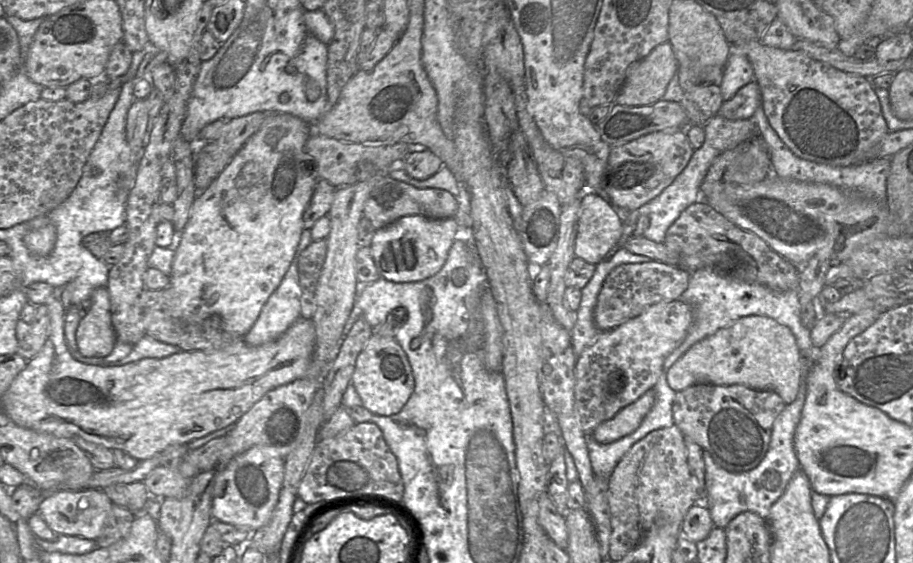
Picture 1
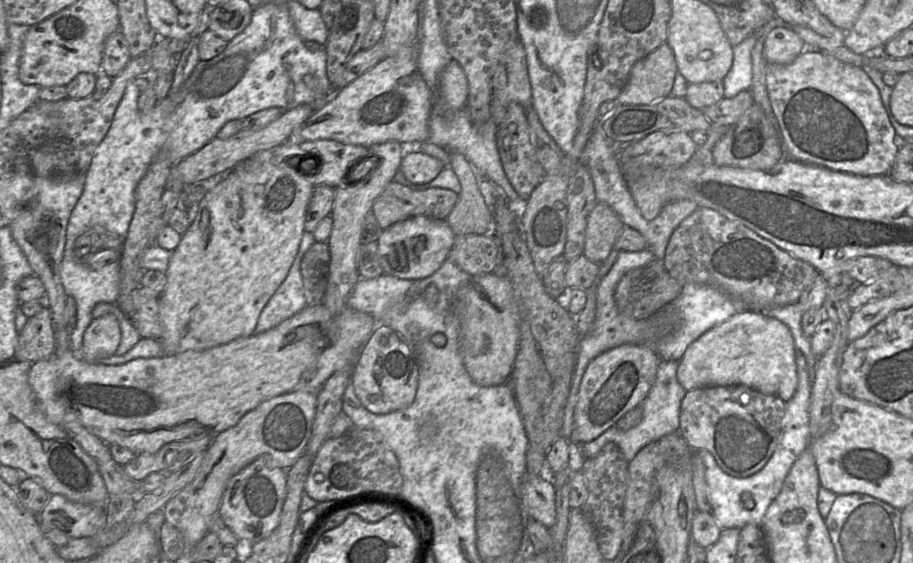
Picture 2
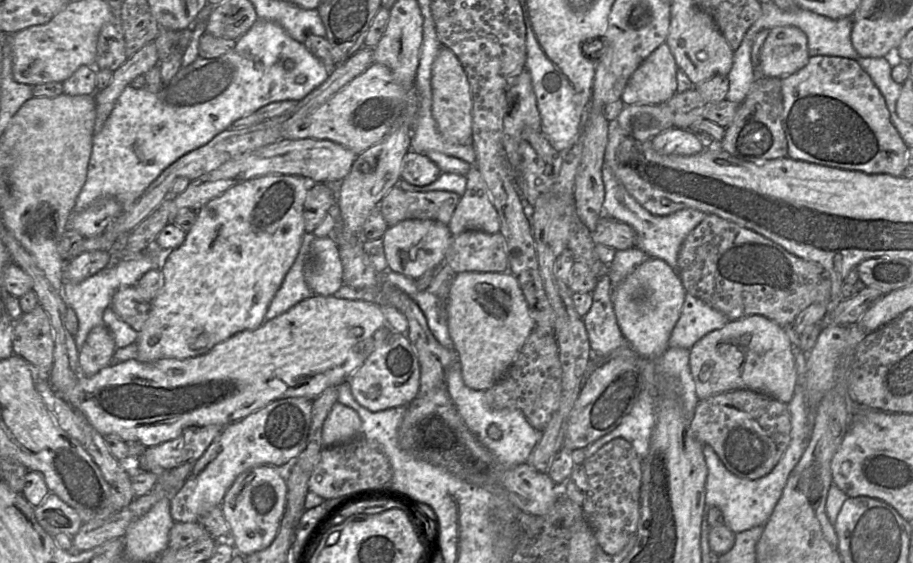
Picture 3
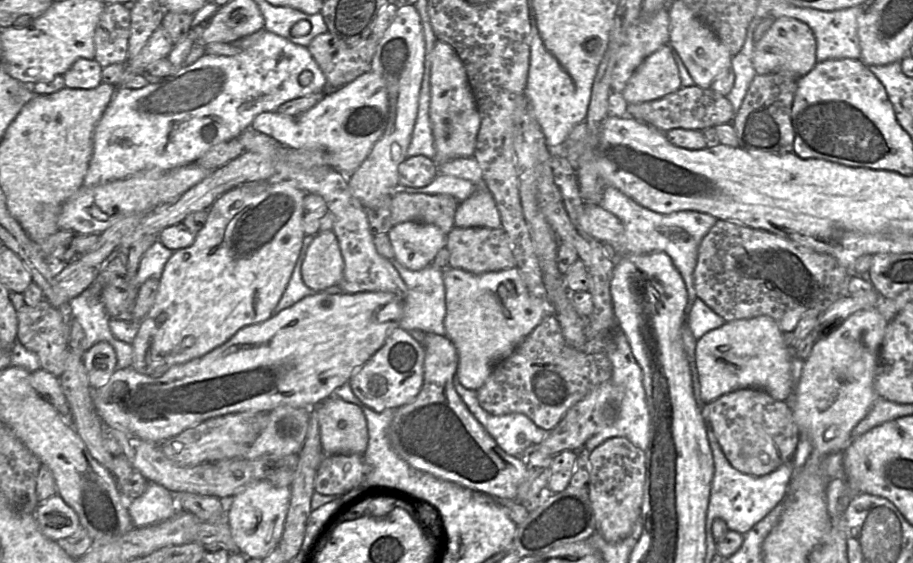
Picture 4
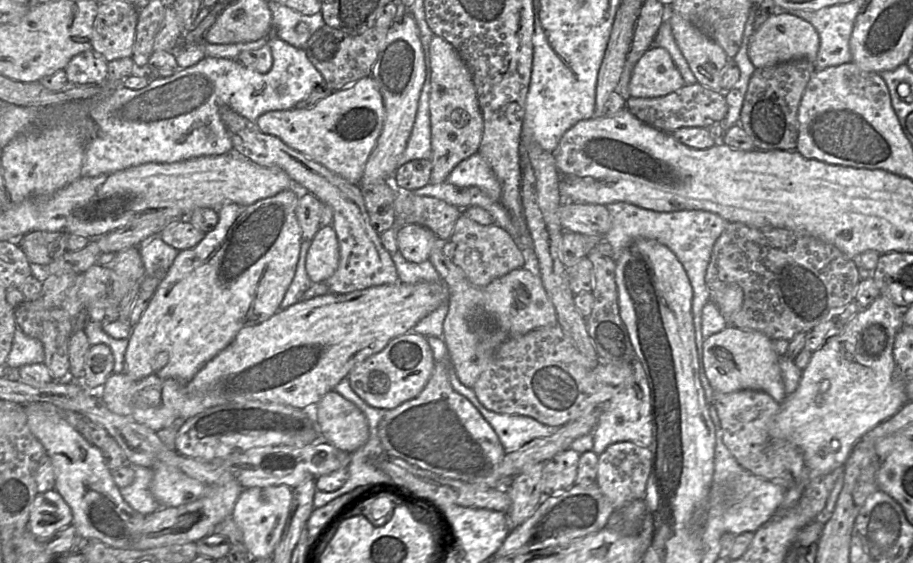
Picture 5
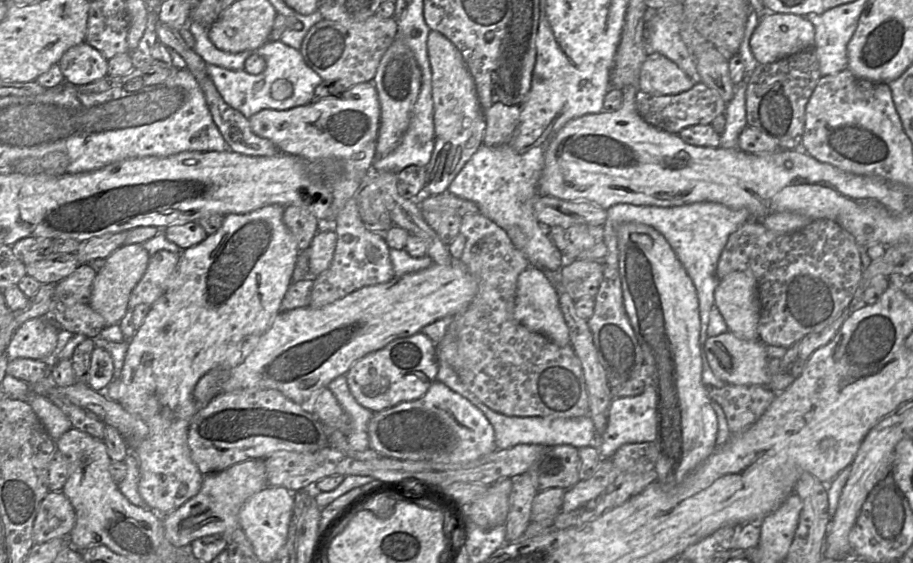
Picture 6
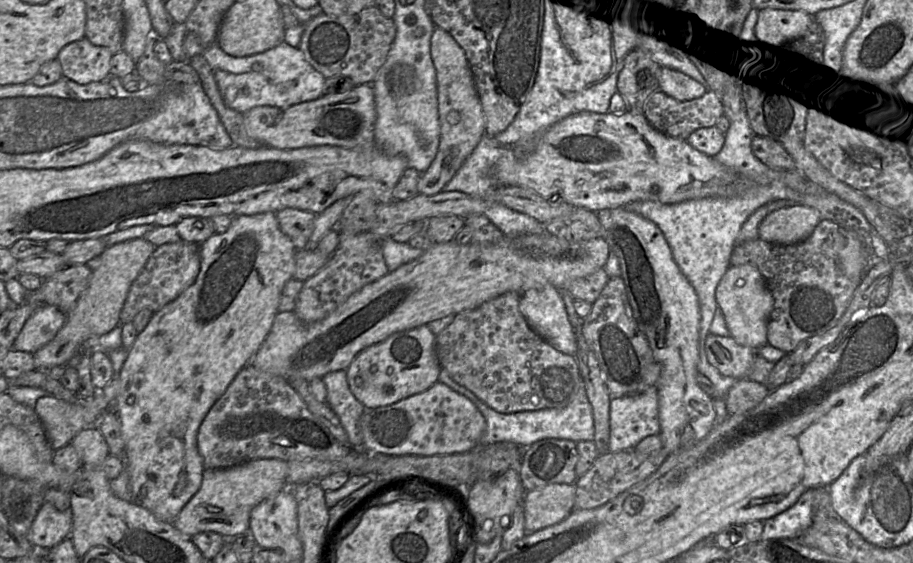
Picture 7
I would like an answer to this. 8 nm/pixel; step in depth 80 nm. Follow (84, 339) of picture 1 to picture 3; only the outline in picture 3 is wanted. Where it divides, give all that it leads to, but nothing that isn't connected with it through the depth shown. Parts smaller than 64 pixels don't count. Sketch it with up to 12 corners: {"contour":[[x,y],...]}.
{"contour":[[90,330],[79,351],[84,376],[111,365],[116,350],[111,331]]}

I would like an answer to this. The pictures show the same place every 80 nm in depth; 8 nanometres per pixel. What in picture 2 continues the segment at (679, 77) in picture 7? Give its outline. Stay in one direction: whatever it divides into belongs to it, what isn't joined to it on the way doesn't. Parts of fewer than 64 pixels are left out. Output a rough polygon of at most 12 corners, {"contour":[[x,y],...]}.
{"contour":[[664,42],[634,64],[616,98],[649,105],[670,96],[678,72]]}

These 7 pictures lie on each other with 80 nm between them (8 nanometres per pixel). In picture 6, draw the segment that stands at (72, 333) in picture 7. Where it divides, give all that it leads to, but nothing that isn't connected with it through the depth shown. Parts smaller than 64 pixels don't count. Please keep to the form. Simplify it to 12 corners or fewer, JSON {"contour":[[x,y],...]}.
{"contour":[[123,245],[92,284],[91,307],[106,327],[120,323],[150,254]]}

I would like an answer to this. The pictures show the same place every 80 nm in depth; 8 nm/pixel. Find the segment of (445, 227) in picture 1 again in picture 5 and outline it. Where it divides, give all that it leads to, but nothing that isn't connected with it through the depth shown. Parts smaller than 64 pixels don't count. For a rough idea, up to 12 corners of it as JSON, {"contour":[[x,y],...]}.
{"contour":[[420,225],[397,228],[398,252],[429,260],[437,236]]}

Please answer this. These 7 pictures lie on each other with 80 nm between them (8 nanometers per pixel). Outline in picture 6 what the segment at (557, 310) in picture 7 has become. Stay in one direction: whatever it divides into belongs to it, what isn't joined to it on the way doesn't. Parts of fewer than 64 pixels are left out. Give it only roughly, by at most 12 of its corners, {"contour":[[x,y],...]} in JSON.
{"contour":[[538,267],[518,277],[514,317],[570,345],[558,291]]}

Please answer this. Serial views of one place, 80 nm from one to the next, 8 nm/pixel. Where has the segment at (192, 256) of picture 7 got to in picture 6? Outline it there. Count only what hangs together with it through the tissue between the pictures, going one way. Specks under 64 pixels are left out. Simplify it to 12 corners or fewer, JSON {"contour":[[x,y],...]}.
{"contour":[[180,254],[150,256],[128,308],[151,306],[165,292]]}

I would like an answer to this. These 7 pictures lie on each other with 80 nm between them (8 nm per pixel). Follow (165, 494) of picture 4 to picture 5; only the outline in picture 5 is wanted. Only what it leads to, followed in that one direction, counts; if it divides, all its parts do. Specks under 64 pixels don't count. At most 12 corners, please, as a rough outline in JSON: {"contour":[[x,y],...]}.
{"contour":[[134,467],[120,489],[124,500],[148,516],[159,509],[150,490],[153,470]]}

